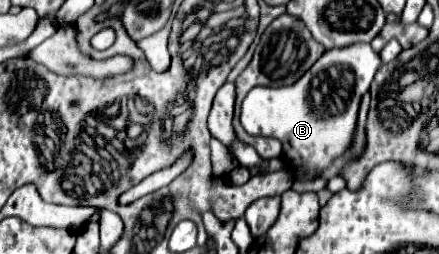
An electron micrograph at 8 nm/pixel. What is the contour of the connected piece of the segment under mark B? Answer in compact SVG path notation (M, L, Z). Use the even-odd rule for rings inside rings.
M368 43L330 49L296 83L284 87L254 87L242 101L240 123L252 136L280 140L285 146L282 158L294 171L304 169L298 181L314 181L352 147L360 99L370 89L380 65L380 55L376 55Z

